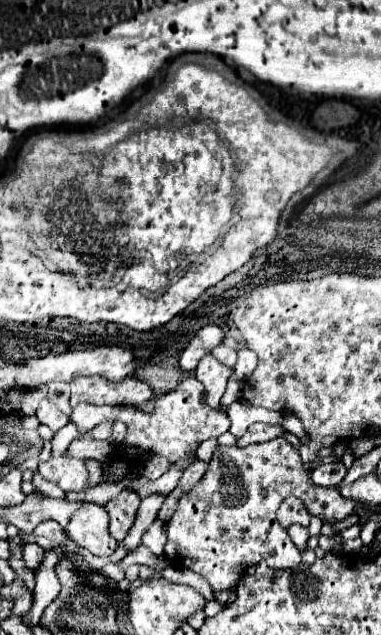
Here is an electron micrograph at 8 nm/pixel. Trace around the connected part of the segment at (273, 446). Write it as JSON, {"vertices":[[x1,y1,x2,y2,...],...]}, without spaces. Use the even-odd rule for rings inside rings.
{"vertices":[[274,438,246,448,238,448,238,446,216,448,206,476,198,482,194,490,190,490,190,494,180,498,176,514,166,524,166,532,168,532,168,542,164,546,166,558,178,568,190,568,202,574,214,592,232,590,238,584,238,578,242,576,242,568,256,566,260,562,266,562,274,570,296,568,302,562,302,556,298,548,292,544,288,532,282,530,282,526,276,520,278,506,290,494,300,498,312,516,318,516,322,522,330,522,330,524,348,518,356,510,356,504,344,500,338,490,324,490,320,486,312,486,298,450,290,446,284,438]]}

